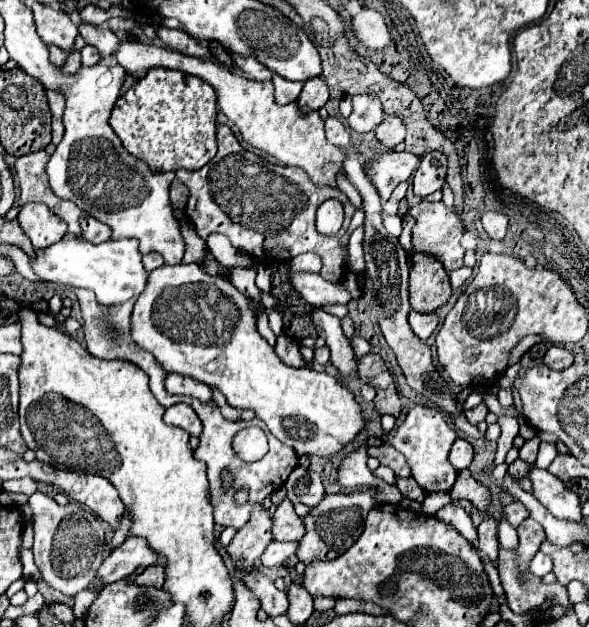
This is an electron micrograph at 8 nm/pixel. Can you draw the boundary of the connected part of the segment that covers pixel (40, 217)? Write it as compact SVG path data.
M27 203L21 207L19 217L17 217L21 229L27 233L27 237L31 239L35 249L45 249L57 241L61 241L61 237L67 231L65 221L61 221L59 217L55 217L45 205L41 203Z

